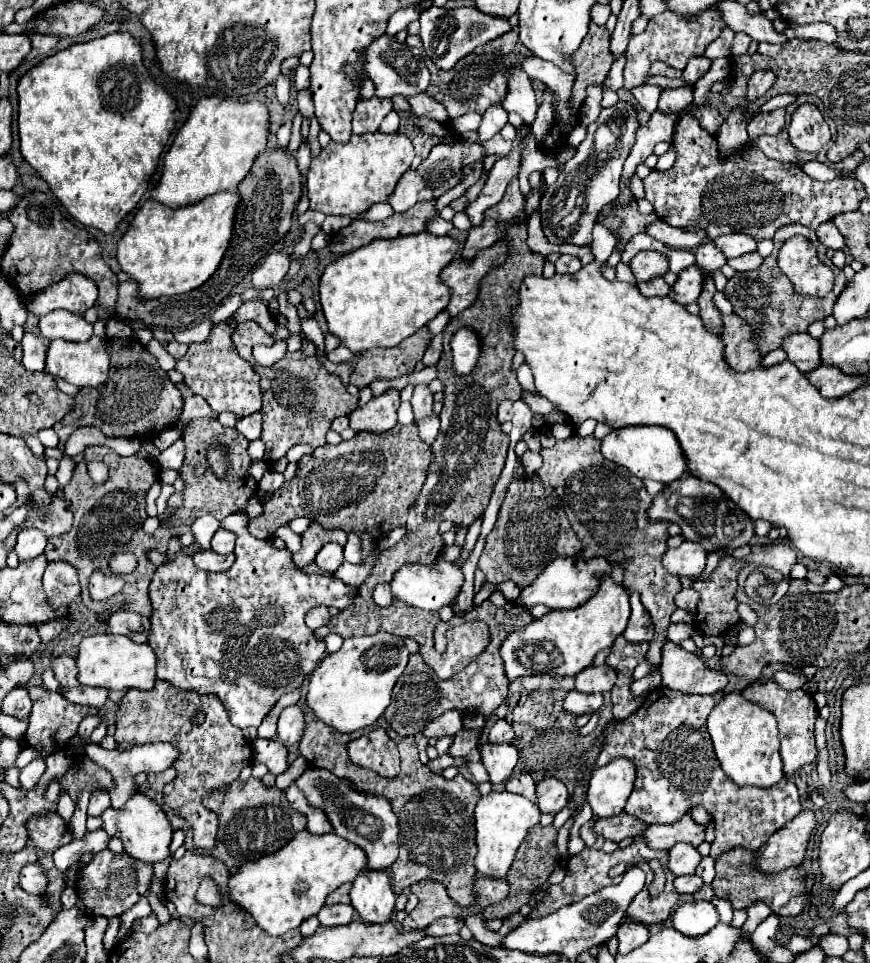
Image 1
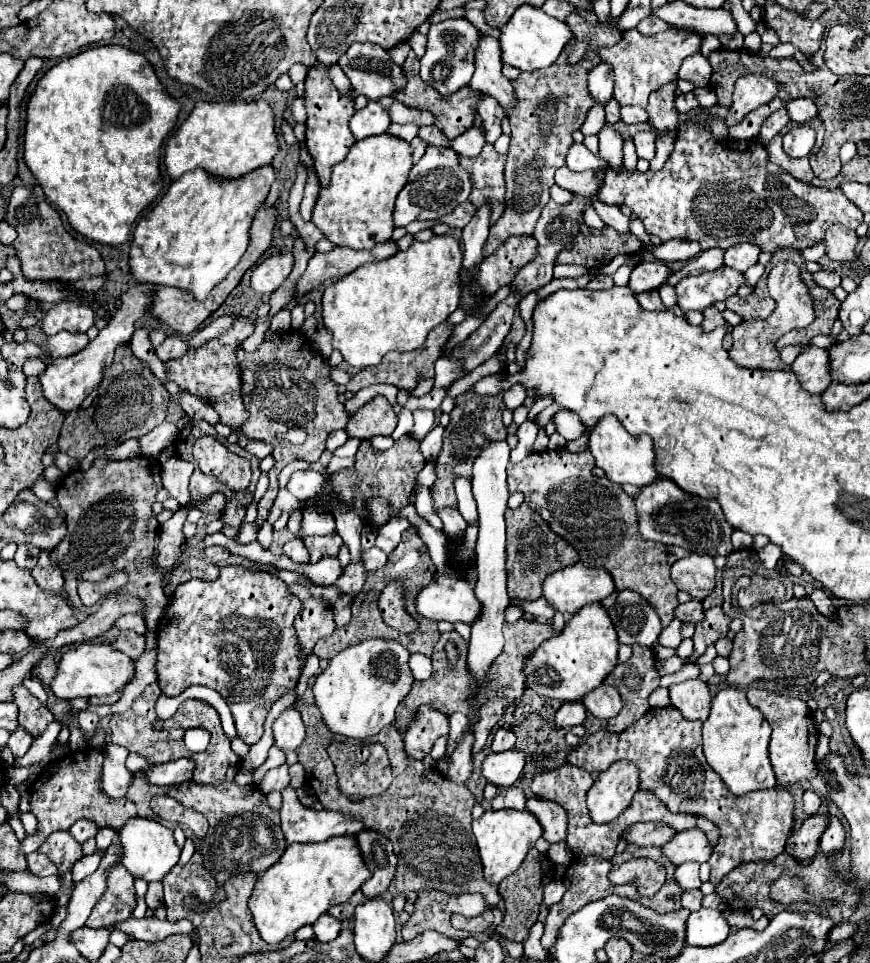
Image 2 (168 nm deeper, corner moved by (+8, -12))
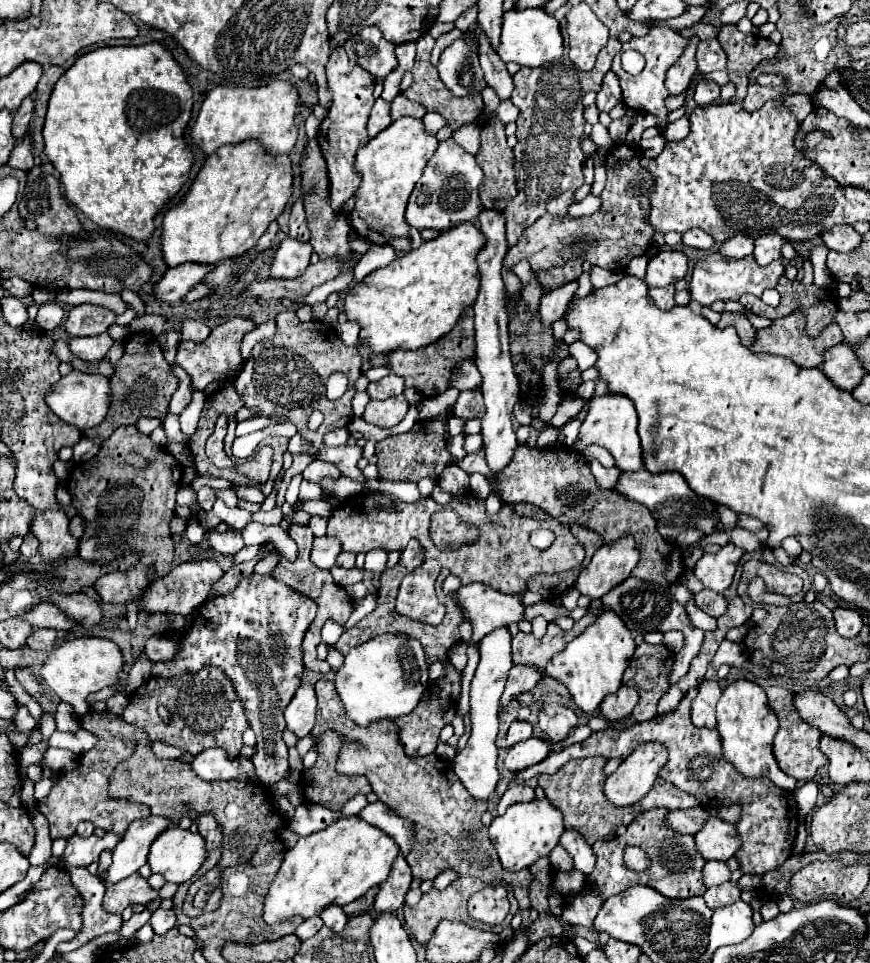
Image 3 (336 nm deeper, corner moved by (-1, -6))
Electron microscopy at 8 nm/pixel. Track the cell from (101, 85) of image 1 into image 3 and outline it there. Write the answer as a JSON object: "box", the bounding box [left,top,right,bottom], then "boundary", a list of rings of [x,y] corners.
{"box":[43,43,195,241],"boundary":[[[147,43],[139,47],[101,47],[95,49],[75,61],[75,65],[57,81],[51,99],[49,99],[49,109],[45,117],[45,127],[43,127],[43,137],[45,137],[45,153],[53,167],[59,171],[59,179],[65,187],[65,199],[73,203],[77,209],[81,209],[91,221],[95,221],[101,227],[107,227],[115,233],[123,233],[135,241],[145,241],[153,235],[155,231],[155,215],[183,189],[183,185],[189,179],[191,167],[195,163],[195,155],[187,149],[185,141],[185,127],[189,125],[189,103],[193,111],[193,89],[187,83],[187,77],[179,63],[173,59],[173,55],[161,45],[161,43]]]}

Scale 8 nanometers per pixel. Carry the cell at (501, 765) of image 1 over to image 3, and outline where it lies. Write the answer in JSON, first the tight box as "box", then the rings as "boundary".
{"box":[505,737,551,771],"boundary":[[[529,737],[509,749],[509,755],[505,759],[505,767],[511,771],[523,771],[539,761],[543,761],[549,755],[551,747],[545,739]]]}

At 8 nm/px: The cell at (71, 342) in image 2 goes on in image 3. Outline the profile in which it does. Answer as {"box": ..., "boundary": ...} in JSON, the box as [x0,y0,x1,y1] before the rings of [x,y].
{"box":[69,333,113,361],"boundary":[[[101,333],[97,337],[71,337],[69,347],[71,353],[83,361],[101,361],[111,349],[113,339],[109,333]]]}

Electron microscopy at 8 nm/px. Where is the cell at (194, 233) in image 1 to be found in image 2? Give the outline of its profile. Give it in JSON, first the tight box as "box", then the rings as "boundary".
{"box":[128,165,276,301],"boundary":[[[264,165],[252,175],[244,175],[244,179],[236,179],[232,183],[216,183],[216,179],[208,179],[202,171],[190,171],[182,175],[176,183],[168,187],[162,199],[146,211],[134,229],[132,245],[128,253],[130,273],[140,285],[162,285],[162,287],[176,287],[190,293],[196,301],[204,301],[208,293],[228,275],[228,271],[240,261],[248,247],[248,227],[256,209],[268,197],[270,185],[276,173],[272,165]]]}

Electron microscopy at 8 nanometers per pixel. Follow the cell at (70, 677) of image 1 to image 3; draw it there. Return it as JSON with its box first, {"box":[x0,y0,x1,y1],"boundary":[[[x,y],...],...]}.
{"box":[27,629,55,649],"boundary":[[[33,629],[27,637],[27,645],[31,649],[53,649],[55,643],[55,629]]]}

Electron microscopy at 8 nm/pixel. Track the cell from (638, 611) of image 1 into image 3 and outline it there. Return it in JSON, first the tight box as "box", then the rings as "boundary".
{"box":[601,577,703,661],"boundary":[[[629,577],[627,581],[623,581],[615,589],[611,589],[607,595],[603,595],[601,603],[605,607],[613,609],[631,631],[639,631],[639,633],[645,633],[645,631],[661,631],[661,633],[665,633],[665,631],[671,631],[671,629],[683,631],[685,637],[687,637],[687,643],[689,643],[689,661],[701,649],[703,631],[693,627],[693,623],[687,617],[685,607],[675,601],[675,597],[671,595],[669,587],[661,587],[661,585],[653,585],[653,583]]]}

